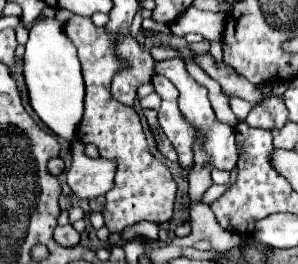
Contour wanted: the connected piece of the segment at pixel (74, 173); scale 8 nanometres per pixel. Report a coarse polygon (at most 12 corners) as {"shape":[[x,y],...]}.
{"shape":[[73,142],[67,184],[91,200],[113,188],[115,166]]}

